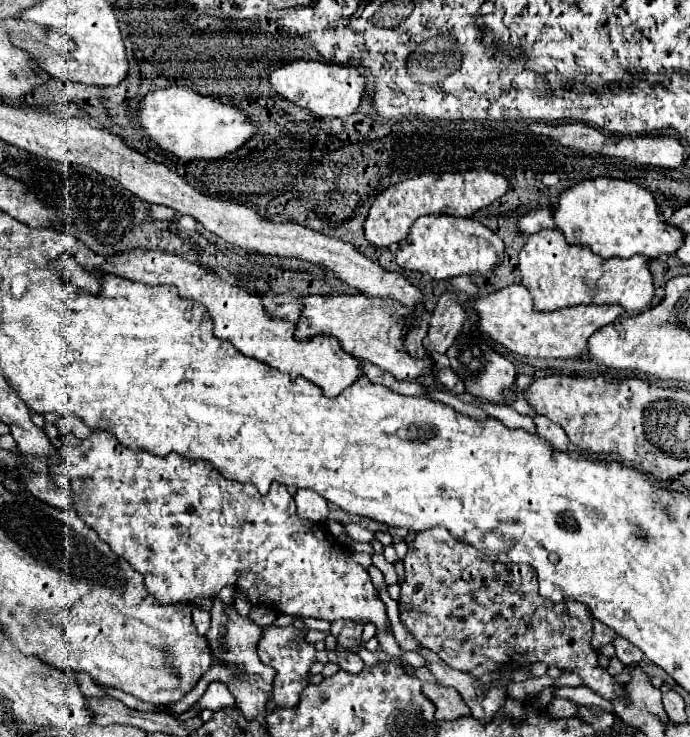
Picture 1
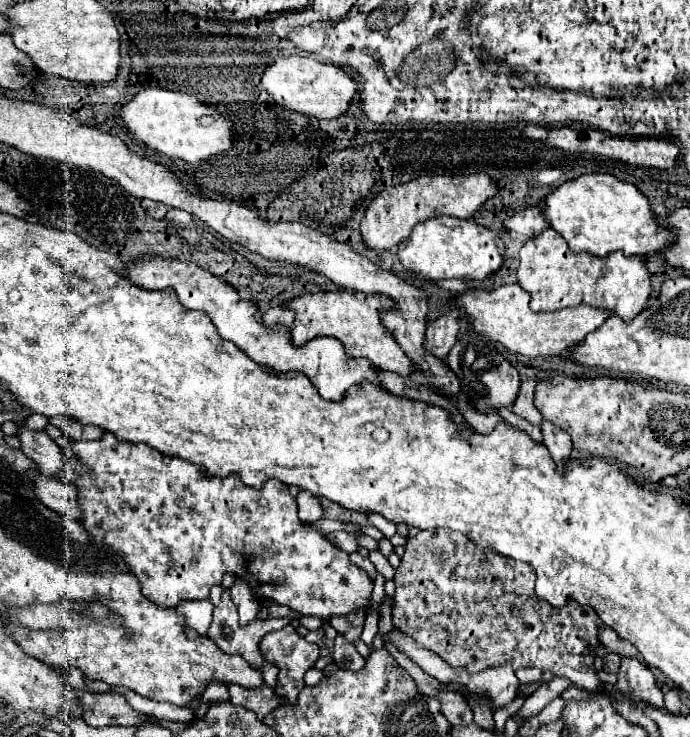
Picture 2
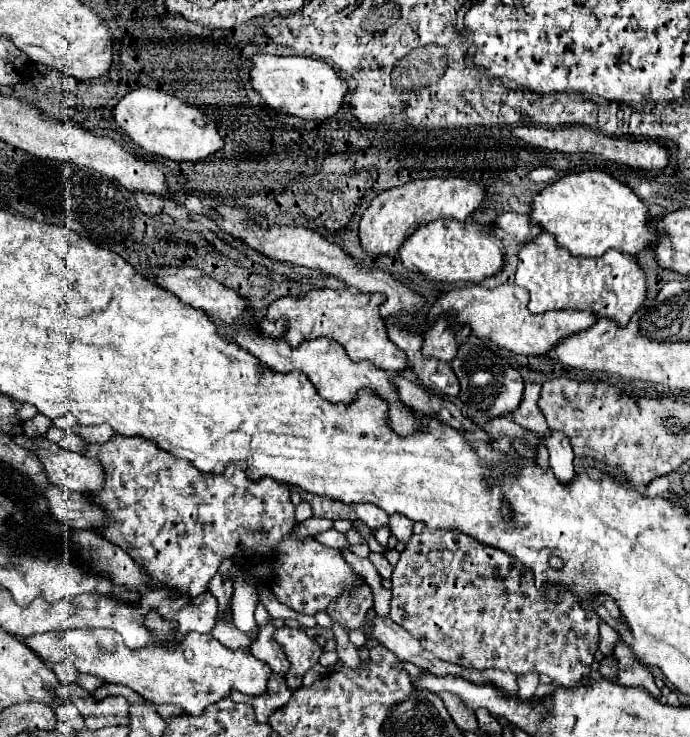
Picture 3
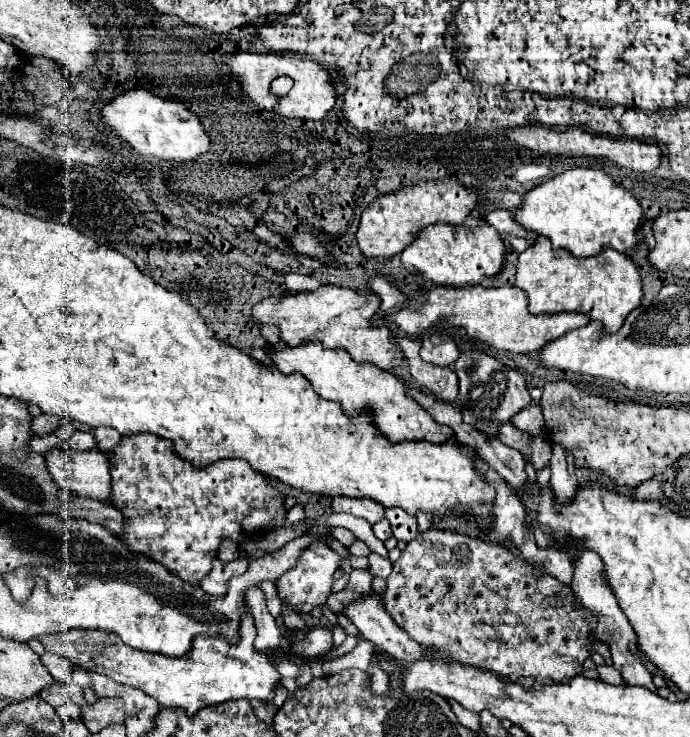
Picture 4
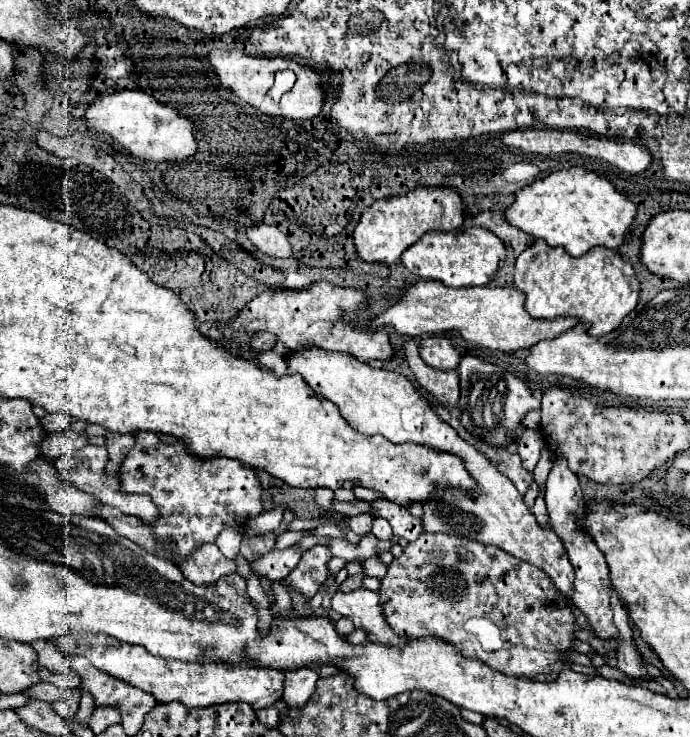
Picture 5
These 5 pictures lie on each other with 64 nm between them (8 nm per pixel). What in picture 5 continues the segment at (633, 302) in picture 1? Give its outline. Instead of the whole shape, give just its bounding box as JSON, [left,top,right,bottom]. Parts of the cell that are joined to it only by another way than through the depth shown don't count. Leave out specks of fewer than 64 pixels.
[514,240,640,336]

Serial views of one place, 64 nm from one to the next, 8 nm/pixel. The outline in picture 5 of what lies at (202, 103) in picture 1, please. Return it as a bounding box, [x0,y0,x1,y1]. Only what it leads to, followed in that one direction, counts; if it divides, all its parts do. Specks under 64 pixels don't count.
[84,90,196,162]

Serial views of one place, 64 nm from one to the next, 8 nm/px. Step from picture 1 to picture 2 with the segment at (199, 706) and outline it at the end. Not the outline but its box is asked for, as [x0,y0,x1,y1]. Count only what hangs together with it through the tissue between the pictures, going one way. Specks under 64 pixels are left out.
[204,686,228,702]

